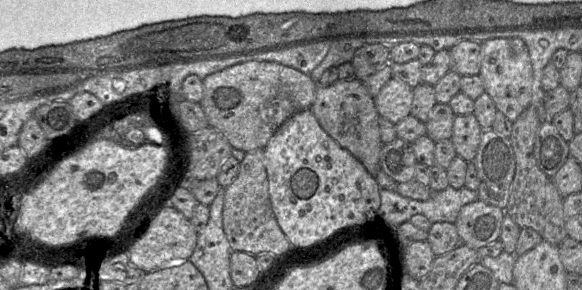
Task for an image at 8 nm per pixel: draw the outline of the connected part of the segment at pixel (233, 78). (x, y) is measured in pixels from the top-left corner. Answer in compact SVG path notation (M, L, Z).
M268 61L229 66L207 75L199 102L210 127L219 130L234 149L264 149L275 132L295 113L310 109L318 82L294 68Z

